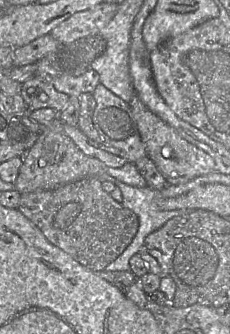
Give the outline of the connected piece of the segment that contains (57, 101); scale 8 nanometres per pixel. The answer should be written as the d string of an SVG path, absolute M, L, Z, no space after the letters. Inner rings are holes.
M36 76L22 83L20 95L29 112L41 108L52 108L61 112L67 106L70 97L57 91L48 80Z

